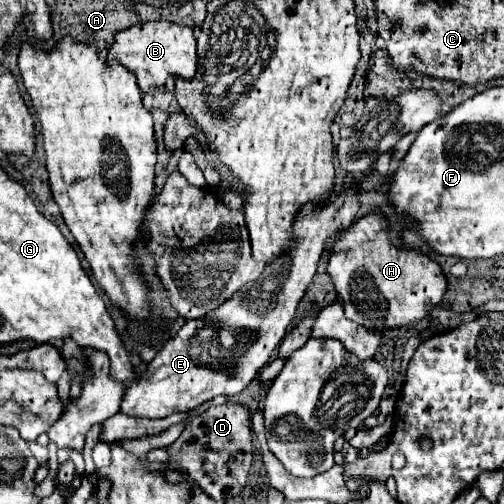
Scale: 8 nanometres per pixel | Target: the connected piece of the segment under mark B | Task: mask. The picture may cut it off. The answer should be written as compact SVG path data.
M168 21L140 23L116 35L114 45L108 51L108 65L120 63L138 77L142 93L156 91L168 85L170 77L192 81L196 75L196 39L190 27L174 25Z

